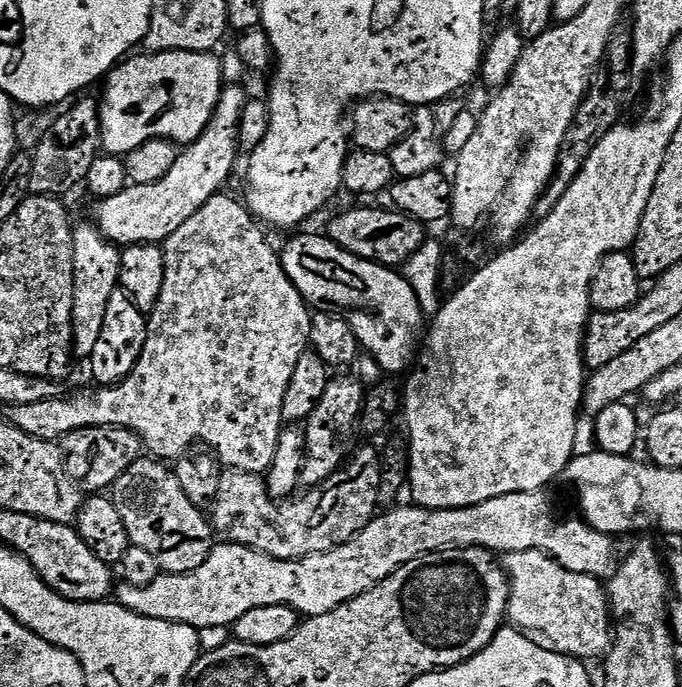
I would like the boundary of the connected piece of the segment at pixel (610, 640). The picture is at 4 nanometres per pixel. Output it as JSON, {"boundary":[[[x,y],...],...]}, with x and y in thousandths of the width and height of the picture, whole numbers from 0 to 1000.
{"boundary":[[[795,802],[746,803],[740,808],[742,827],[751,841],[751,870],[742,885],[746,902],[758,916],[795,926],[799,942],[809,949],[837,955],[840,959],[881,959],[891,953],[902,936],[900,908],[896,884],[891,876],[890,857],[870,837],[845,836],[830,830],[817,815]]]}

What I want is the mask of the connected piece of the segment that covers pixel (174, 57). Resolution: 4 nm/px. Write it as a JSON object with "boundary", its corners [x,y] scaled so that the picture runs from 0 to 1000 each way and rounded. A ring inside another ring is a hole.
{"boundary":[[[302,76],[210,80],[195,80],[172,93],[150,122],[152,146],[145,156],[151,220],[170,230],[185,229],[221,204],[246,204],[260,213],[286,210],[323,147],[323,93],[315,80]]]}

